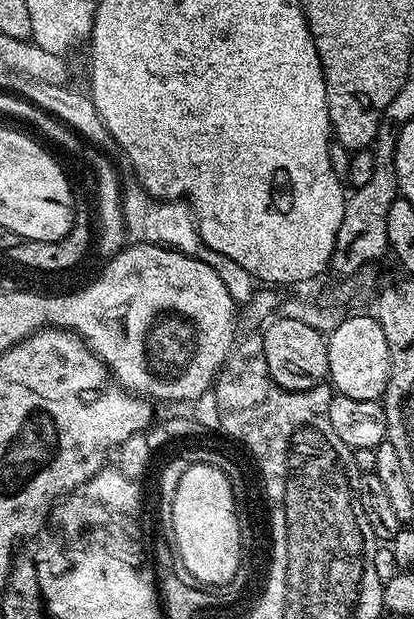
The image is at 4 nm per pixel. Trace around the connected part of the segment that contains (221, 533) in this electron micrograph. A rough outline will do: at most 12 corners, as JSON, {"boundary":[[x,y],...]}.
{"boundary":[[206,460],[181,470],[171,533],[184,573],[238,577],[232,484]]}

